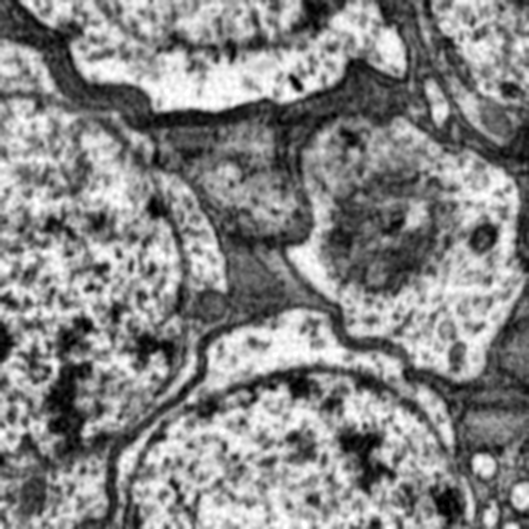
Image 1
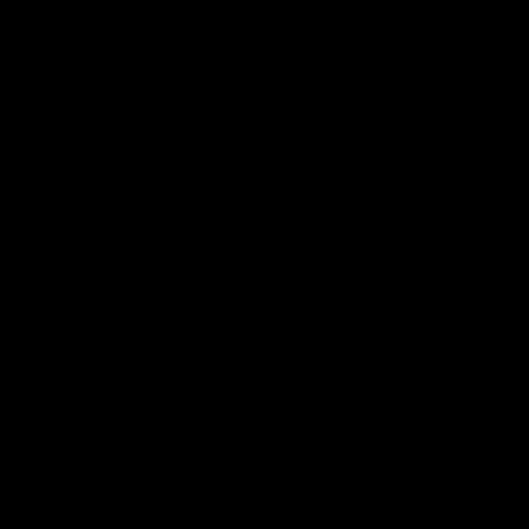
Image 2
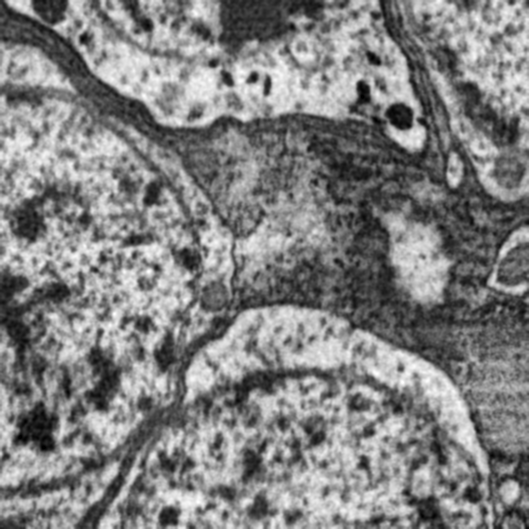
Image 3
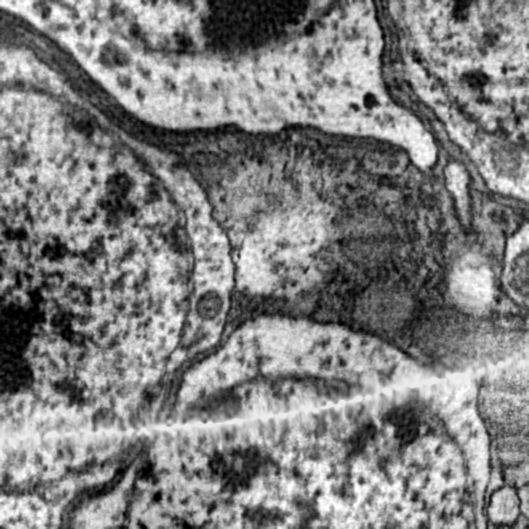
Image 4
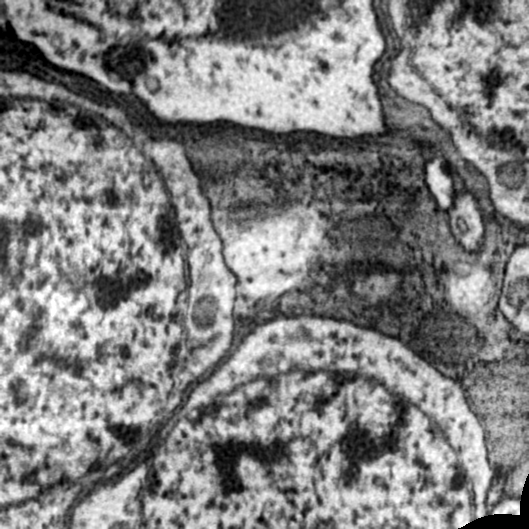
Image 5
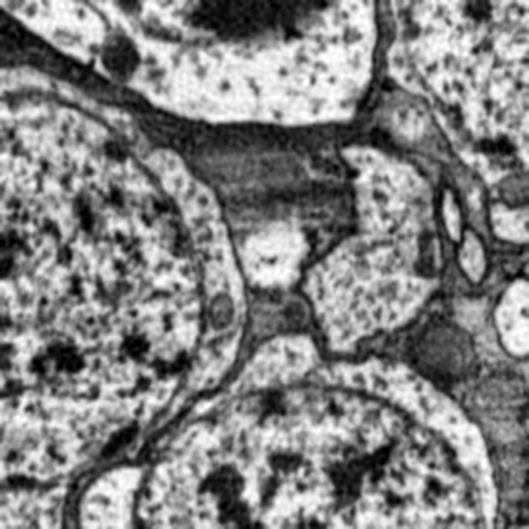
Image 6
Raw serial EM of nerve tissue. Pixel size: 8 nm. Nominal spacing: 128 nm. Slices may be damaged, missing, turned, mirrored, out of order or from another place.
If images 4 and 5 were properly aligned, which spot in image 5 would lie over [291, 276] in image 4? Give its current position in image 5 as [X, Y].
[300, 271]

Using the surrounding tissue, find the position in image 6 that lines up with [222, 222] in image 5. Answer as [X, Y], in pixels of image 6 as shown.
[231, 220]

